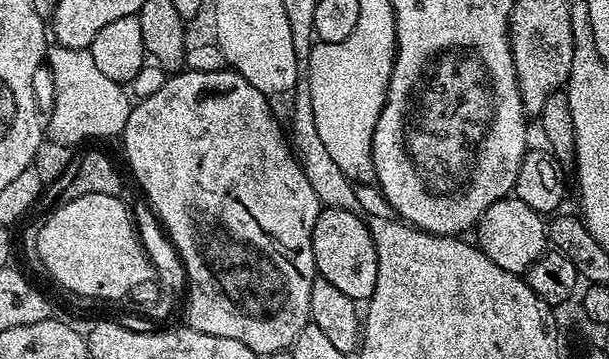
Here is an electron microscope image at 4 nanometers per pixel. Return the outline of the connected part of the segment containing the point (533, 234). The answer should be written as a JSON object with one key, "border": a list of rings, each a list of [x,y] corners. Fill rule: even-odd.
{"border":[[[508,196],[489,204],[487,211],[479,217],[477,245],[485,256],[489,256],[489,260],[493,260],[493,264],[497,264],[497,268],[505,268],[505,272],[523,276],[549,249],[547,227],[544,215],[529,208],[525,200]]]}

